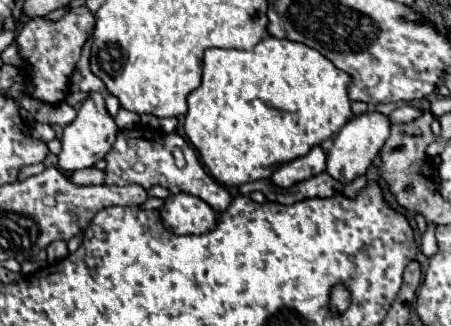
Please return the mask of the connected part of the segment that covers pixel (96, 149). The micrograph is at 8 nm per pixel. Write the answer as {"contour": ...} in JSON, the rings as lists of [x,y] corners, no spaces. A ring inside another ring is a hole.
{"contour":[[[89,93],[89,97],[85,99],[85,103],[81,105],[77,119],[73,123],[69,123],[63,131],[61,143],[63,143],[63,151],[59,153],[59,167],[67,173],[73,173],[77,169],[87,169],[93,167],[97,161],[101,161],[107,151],[113,147],[115,137],[117,137],[117,125],[115,121],[107,115],[105,109],[105,101],[101,93]]]}

